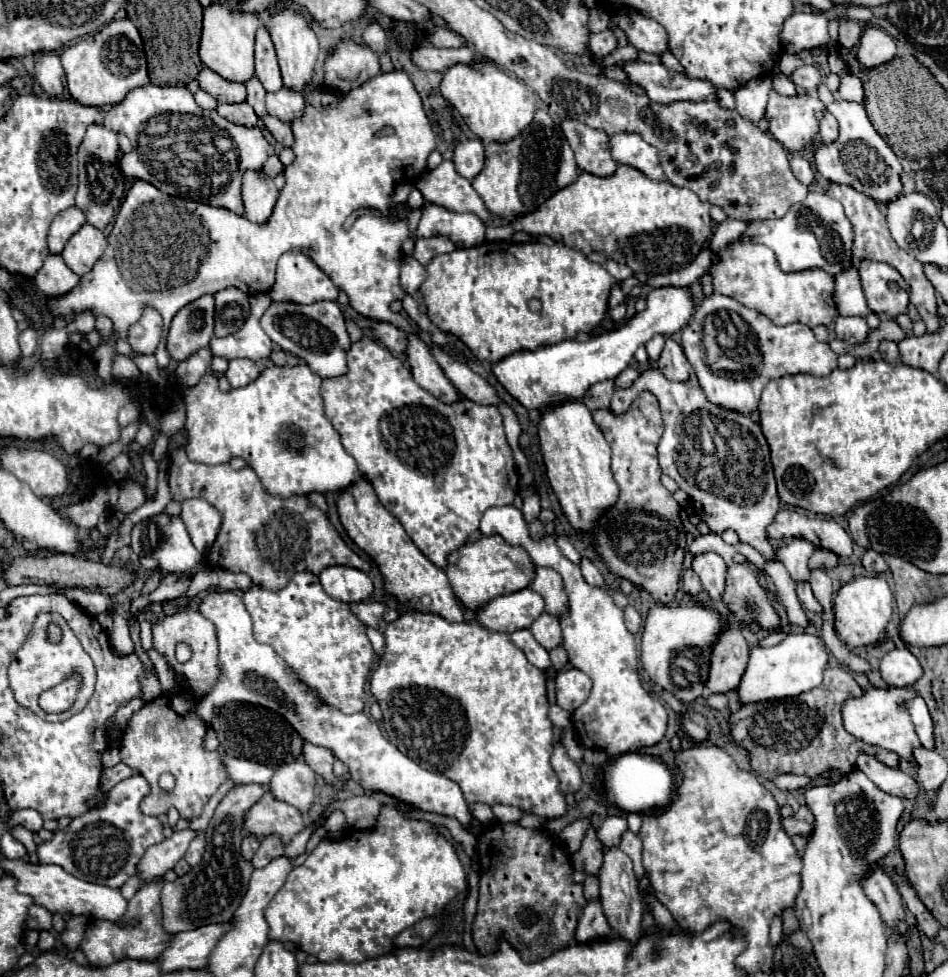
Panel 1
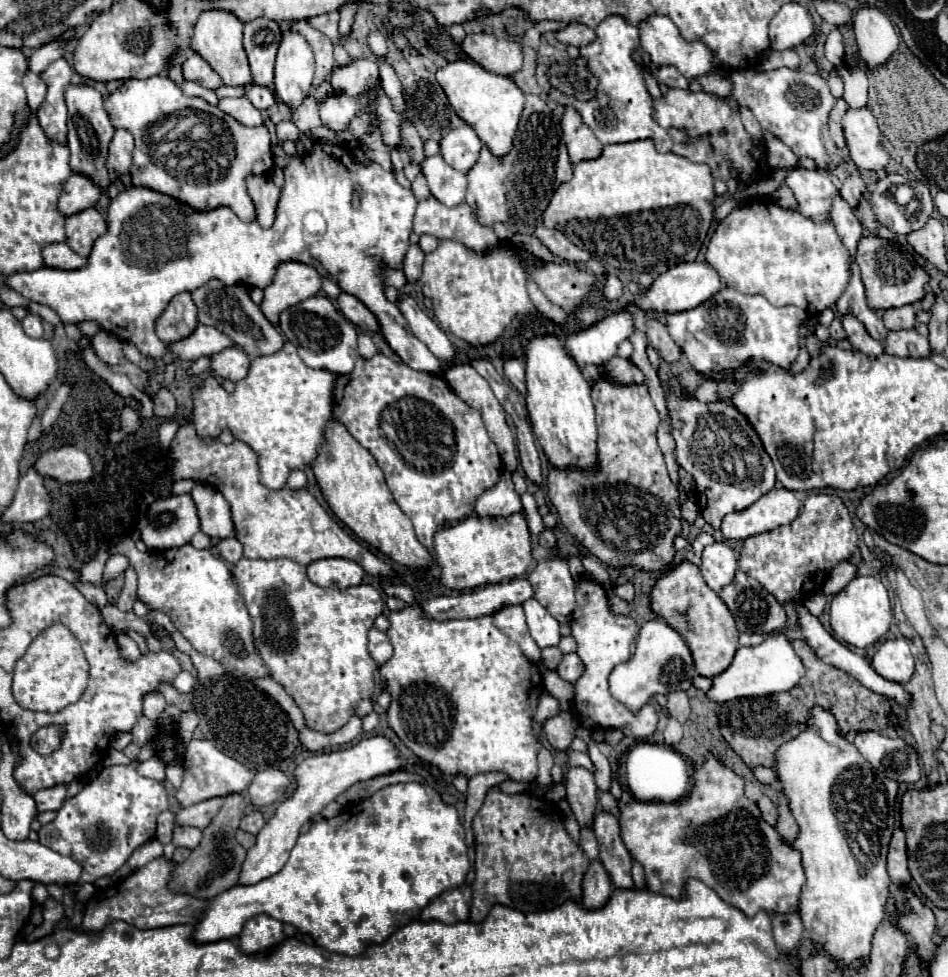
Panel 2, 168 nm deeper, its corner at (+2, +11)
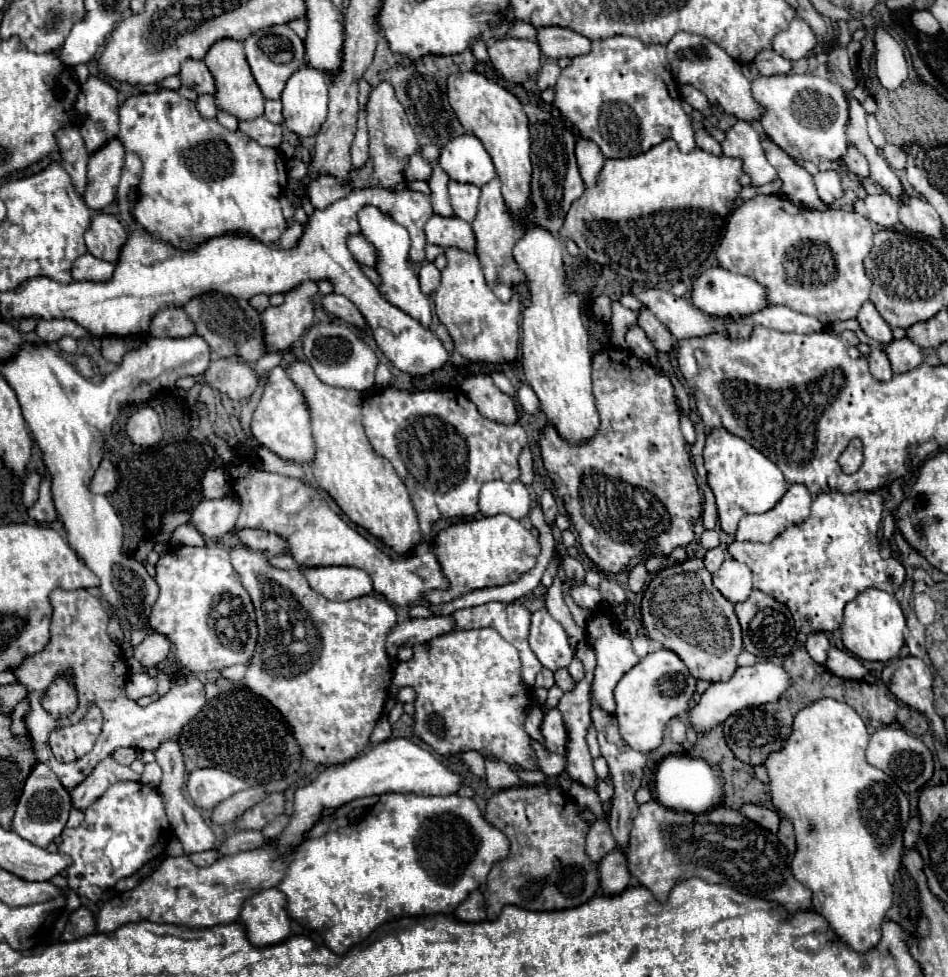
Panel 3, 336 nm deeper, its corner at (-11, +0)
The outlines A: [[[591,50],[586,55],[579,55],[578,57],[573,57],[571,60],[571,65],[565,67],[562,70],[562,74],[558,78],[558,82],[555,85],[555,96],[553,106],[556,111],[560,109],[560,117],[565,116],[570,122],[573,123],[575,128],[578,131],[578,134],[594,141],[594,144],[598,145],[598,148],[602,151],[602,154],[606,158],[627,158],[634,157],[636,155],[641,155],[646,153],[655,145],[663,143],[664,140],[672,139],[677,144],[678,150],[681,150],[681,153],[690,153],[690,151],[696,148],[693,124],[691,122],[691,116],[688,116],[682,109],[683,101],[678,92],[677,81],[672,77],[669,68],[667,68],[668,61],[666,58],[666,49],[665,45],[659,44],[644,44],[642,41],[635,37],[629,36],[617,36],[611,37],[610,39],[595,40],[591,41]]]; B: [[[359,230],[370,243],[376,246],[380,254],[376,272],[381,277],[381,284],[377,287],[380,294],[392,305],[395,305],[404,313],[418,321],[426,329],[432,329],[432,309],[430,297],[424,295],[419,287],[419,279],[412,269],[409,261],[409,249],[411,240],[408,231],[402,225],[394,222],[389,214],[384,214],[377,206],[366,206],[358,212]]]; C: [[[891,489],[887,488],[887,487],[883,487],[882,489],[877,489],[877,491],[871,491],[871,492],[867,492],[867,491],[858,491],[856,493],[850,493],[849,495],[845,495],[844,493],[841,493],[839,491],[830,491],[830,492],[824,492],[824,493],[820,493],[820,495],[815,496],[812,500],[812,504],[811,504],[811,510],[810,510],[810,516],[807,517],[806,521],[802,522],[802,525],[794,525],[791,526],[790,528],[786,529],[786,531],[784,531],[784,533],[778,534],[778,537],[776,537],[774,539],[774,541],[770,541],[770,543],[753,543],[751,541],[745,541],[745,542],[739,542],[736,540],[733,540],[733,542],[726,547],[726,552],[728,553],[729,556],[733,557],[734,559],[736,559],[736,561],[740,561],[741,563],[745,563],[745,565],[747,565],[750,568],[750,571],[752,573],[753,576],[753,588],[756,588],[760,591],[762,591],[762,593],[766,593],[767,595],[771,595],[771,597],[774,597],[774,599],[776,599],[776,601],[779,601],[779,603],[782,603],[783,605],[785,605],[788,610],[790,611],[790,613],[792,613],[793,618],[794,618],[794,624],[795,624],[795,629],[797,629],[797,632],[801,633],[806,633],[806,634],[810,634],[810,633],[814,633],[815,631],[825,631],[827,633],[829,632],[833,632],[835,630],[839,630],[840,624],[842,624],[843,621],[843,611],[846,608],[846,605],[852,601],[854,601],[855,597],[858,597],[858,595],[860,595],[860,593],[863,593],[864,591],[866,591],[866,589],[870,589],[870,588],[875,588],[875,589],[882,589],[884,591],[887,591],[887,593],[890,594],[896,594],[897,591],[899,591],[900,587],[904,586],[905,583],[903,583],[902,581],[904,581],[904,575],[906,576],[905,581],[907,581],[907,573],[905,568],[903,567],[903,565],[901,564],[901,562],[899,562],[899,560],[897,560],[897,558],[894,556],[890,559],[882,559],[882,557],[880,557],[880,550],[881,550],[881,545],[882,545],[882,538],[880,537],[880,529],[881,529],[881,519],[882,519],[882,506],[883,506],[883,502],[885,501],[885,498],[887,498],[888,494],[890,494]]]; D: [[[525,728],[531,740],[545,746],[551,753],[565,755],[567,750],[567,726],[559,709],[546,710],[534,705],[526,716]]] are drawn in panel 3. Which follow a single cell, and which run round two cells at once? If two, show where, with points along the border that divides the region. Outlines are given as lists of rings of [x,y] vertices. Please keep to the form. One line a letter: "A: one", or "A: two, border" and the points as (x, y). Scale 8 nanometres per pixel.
A: one
B: one
C: one
D: two, border (545, 711), (540, 726), (545, 745)

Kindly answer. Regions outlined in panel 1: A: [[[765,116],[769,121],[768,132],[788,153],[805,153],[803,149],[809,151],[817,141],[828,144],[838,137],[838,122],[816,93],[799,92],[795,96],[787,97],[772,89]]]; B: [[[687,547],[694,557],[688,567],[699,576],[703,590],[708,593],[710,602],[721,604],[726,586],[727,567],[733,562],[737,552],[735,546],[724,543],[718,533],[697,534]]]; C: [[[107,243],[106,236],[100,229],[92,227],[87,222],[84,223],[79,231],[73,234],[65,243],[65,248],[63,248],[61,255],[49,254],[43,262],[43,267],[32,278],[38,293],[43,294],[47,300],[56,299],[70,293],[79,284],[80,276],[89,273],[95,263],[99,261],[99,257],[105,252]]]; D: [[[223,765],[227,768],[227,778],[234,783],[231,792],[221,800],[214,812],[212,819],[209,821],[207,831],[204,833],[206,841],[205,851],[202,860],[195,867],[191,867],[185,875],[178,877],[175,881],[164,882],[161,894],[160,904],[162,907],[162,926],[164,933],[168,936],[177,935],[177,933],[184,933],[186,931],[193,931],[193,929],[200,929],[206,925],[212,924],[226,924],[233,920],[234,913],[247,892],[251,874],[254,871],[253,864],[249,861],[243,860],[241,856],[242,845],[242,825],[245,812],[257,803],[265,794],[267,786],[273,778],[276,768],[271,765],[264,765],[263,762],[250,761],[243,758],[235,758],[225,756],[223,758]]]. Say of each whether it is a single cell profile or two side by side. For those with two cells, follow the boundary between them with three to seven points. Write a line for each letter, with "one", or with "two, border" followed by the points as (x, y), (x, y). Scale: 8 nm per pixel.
A: two, border (827, 112), (822, 115), (818, 122), (818, 140)
B: two, border (694, 556), (701, 552), (712, 551), (716, 552), (727, 564)
C: two, border (61, 255), (62, 260), (74, 272), (80, 275)
D: two, border (234, 785), (259, 782), (266, 787)

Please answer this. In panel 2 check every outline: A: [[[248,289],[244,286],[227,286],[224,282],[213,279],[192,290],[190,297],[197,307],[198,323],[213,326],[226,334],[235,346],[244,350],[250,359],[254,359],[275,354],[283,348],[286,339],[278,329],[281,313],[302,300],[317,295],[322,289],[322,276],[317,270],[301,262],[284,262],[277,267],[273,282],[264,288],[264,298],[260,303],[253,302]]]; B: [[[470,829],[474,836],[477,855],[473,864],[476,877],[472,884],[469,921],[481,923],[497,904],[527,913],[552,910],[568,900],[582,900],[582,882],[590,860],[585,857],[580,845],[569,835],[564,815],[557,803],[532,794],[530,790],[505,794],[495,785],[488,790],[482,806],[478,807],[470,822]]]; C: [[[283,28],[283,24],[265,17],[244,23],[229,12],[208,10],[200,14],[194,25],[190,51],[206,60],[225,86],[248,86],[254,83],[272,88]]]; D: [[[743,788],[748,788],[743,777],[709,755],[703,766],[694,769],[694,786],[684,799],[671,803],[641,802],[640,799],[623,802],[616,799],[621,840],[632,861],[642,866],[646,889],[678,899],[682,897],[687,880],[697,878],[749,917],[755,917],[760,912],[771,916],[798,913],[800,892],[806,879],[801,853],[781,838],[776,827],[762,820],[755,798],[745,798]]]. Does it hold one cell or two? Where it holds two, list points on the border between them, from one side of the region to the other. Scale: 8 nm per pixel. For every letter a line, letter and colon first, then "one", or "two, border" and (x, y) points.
A: two, border (258, 303), (260, 311), (277, 327)
B: one
C: two, border (244, 23), (241, 30), (241, 40), (252, 82)
D: one

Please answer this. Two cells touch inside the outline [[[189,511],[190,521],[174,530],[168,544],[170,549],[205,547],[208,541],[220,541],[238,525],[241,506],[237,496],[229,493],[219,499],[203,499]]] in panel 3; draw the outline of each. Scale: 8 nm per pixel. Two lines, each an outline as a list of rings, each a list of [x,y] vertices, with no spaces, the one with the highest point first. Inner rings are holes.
[[[229,493],[219,499],[203,499],[190,511],[190,526],[201,533],[207,541],[220,541],[238,525],[240,502]]]
[[[186,525],[177,527],[177,529],[174,530],[168,547],[170,547],[170,549],[182,546],[205,547],[207,542],[201,533],[198,533],[196,529]]]

